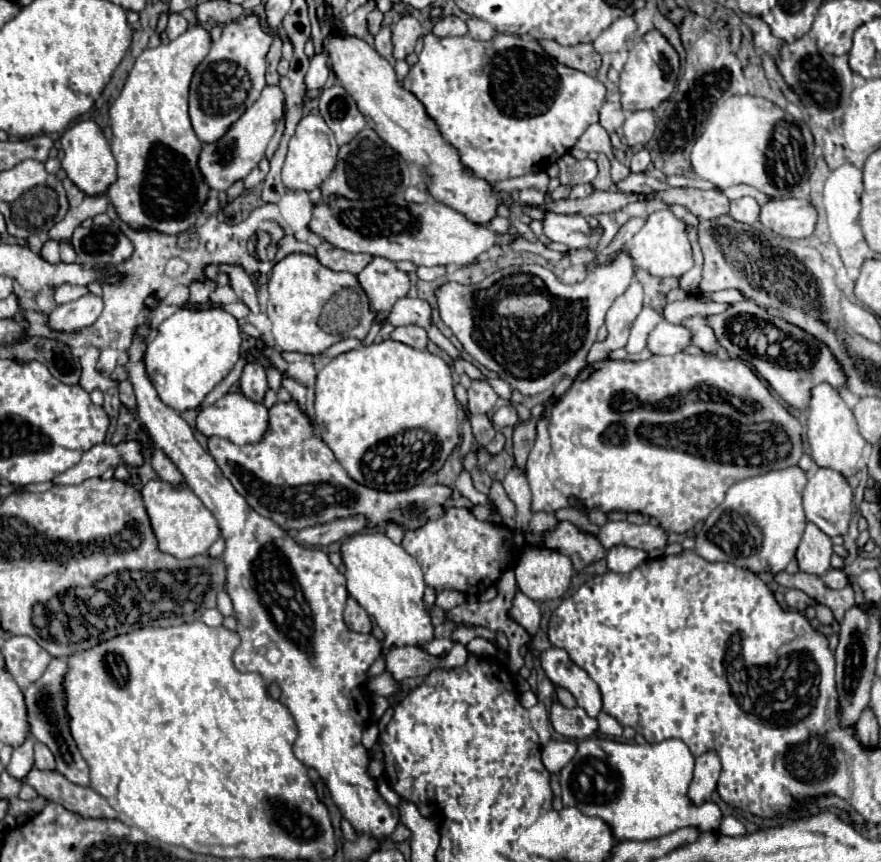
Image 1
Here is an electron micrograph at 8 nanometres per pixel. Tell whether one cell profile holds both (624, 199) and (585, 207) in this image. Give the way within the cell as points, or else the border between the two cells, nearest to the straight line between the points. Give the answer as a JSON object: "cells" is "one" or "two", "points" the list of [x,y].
{"cells":"one","points":[[604,208]]}

